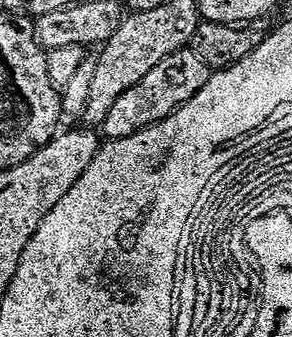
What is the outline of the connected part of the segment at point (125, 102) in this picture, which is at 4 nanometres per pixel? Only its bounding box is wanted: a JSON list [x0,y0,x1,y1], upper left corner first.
[102,49,214,140]

